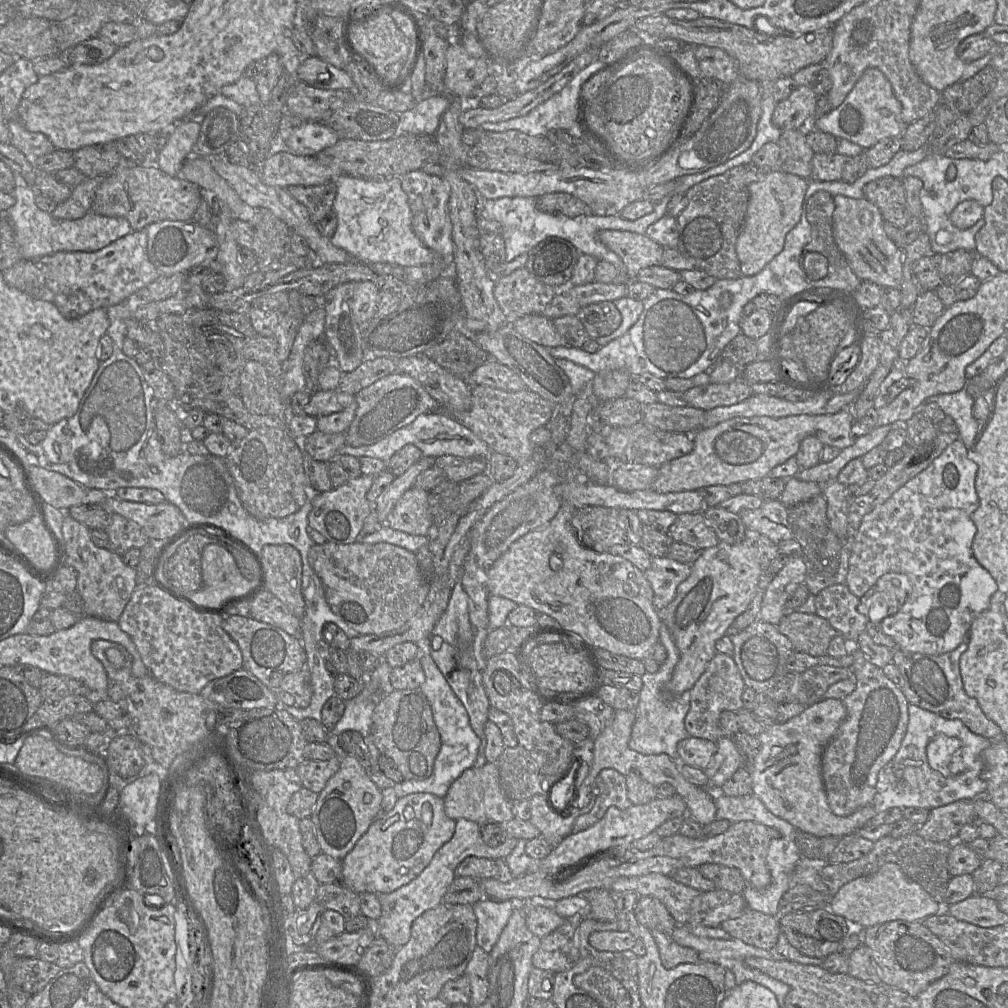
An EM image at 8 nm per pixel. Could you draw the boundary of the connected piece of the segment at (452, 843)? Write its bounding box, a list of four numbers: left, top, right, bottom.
[372,819,518,949]

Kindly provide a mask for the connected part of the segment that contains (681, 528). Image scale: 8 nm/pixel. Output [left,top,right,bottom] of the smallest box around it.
[668,512,720,549]

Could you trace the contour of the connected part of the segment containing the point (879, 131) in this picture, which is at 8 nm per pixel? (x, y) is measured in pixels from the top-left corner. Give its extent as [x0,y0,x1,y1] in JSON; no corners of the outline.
[814,67,907,150]

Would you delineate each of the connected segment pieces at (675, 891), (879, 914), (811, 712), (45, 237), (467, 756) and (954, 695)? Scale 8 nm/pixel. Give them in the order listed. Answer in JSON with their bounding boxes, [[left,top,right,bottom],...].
[[610,873,702,925],[829,863,942,928],[750,698,876,837],[3,171,133,259],[394,638,480,798],[893,641,1002,741]]

